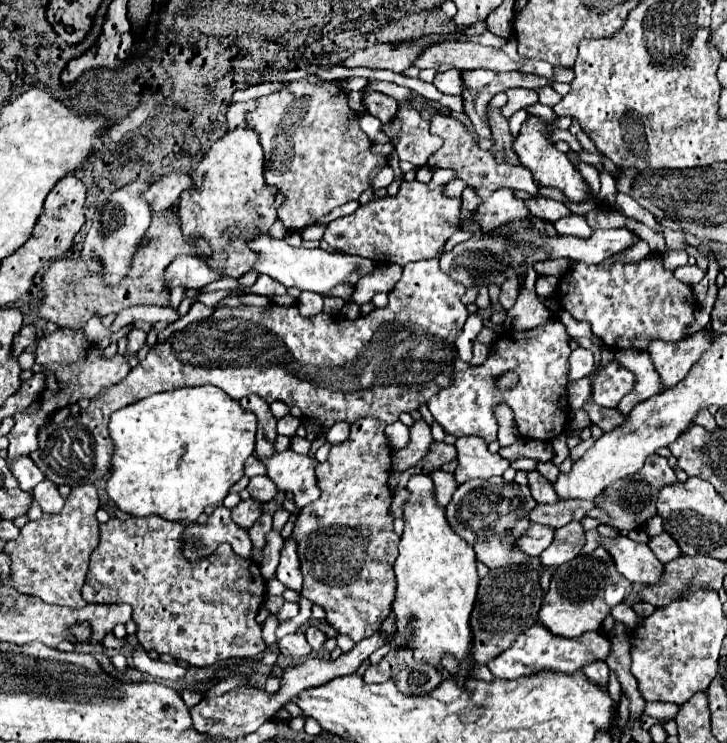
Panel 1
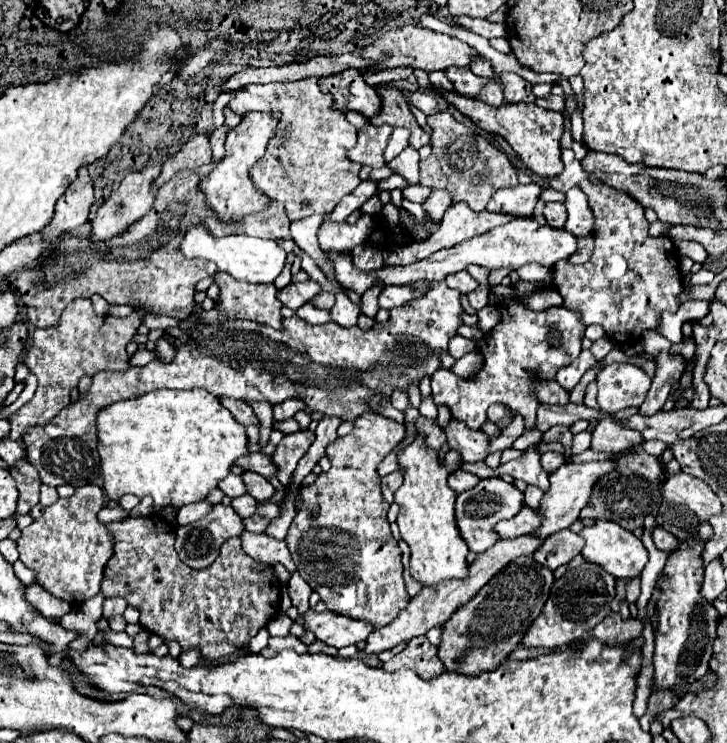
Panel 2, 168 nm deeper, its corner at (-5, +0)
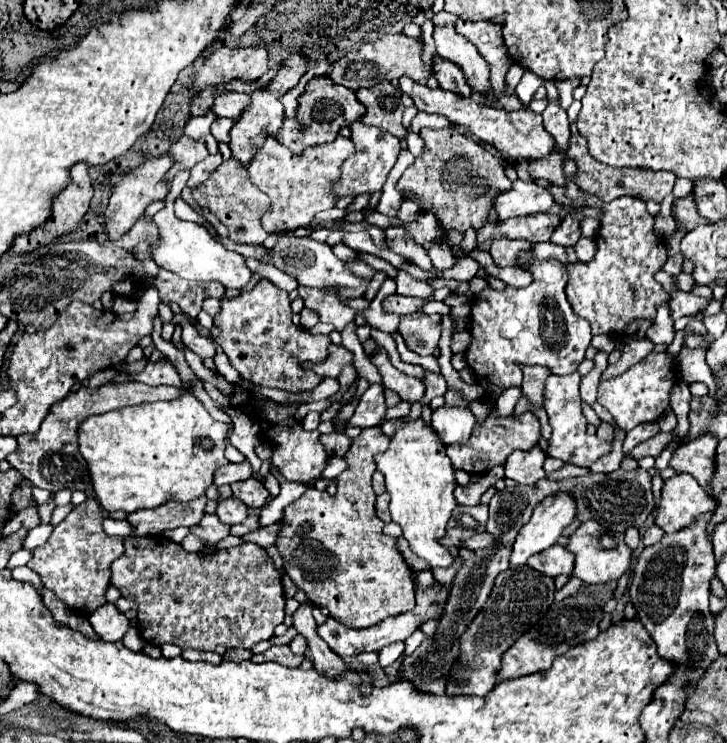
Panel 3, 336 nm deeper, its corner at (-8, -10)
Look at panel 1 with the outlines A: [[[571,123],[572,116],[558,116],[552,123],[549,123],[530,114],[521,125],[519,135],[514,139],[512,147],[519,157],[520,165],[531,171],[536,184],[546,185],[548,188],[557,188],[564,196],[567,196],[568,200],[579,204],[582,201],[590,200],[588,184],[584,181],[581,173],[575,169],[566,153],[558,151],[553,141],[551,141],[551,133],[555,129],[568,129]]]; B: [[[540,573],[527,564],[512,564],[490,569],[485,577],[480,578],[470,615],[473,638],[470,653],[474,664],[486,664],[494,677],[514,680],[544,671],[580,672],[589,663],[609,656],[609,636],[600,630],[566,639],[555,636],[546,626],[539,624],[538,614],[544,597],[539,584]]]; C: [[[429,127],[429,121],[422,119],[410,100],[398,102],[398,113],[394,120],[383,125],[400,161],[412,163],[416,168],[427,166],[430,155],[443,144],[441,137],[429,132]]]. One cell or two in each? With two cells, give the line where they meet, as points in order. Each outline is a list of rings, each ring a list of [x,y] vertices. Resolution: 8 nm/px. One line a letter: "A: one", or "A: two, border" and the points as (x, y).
A: one
B: two, border (538, 622), (526, 628), (507, 648), (485, 663)
C: one

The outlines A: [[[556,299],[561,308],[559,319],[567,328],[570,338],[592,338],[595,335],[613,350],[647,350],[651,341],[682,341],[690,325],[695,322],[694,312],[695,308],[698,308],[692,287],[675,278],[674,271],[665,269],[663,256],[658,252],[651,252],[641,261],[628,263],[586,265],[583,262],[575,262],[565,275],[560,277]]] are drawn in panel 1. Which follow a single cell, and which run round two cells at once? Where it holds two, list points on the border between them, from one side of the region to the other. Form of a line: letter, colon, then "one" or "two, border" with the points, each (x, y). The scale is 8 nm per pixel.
A: two, border (561, 309), (566, 310), (578, 320), (586, 320), (590, 324), (593, 334)

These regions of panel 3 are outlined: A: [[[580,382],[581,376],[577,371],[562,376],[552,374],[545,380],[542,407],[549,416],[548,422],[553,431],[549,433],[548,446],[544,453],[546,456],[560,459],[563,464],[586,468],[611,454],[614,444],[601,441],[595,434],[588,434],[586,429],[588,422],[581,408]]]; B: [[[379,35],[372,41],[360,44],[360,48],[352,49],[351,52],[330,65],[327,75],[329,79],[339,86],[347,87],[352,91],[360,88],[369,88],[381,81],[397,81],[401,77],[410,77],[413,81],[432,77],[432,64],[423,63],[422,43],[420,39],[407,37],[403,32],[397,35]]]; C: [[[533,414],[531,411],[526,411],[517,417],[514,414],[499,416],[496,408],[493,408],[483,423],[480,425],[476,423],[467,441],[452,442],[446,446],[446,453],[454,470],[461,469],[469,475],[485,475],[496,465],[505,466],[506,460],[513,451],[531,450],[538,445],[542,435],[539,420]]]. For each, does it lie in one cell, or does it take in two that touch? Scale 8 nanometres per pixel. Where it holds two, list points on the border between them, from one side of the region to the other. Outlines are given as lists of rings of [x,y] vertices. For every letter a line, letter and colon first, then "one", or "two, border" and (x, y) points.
A: one
B: one
C: one

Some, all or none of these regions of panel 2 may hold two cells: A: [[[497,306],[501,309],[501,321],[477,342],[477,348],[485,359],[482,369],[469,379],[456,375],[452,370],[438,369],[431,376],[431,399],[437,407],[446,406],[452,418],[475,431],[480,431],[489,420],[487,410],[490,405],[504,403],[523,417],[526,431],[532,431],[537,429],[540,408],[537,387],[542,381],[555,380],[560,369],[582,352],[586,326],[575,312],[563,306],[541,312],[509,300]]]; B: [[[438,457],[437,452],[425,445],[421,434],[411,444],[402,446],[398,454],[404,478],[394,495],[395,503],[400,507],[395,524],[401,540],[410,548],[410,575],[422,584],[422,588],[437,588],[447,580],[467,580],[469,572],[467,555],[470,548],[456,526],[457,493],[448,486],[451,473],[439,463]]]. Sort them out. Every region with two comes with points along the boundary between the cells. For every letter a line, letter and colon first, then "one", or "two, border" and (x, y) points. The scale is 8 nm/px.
A: one
B: one

